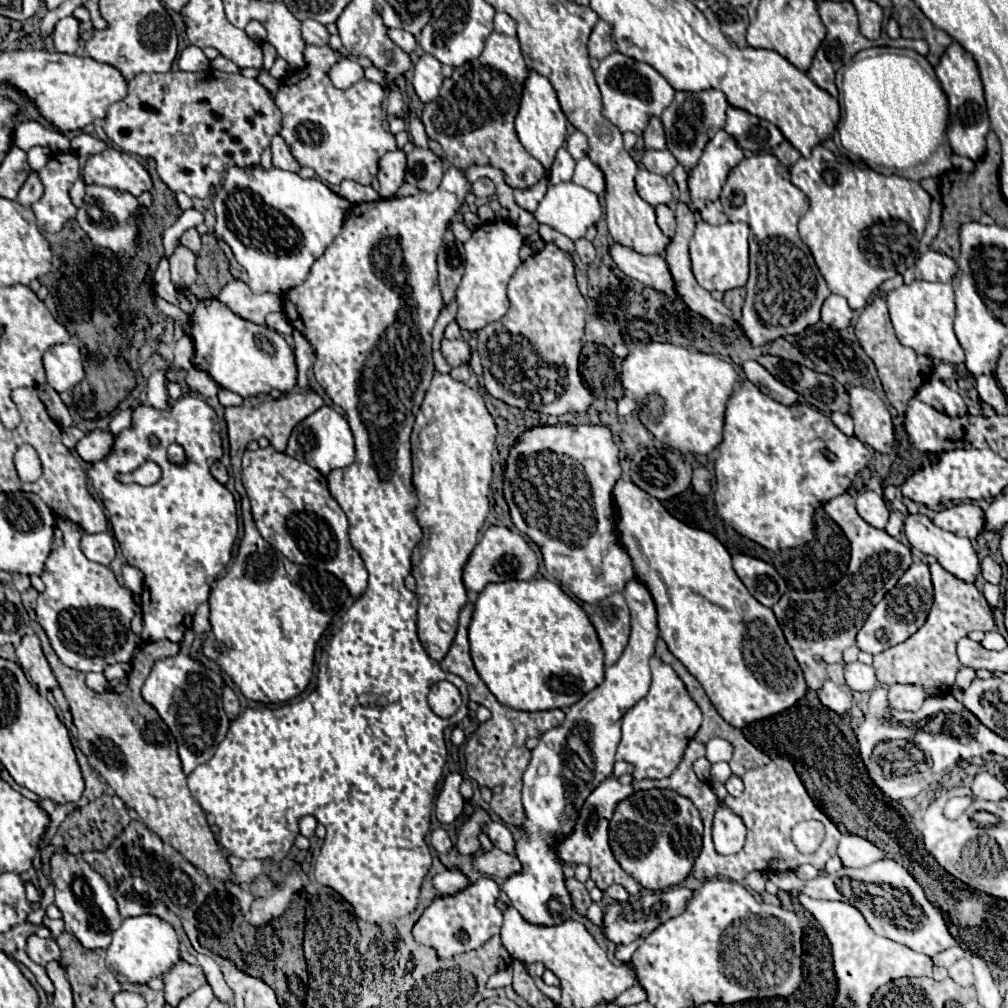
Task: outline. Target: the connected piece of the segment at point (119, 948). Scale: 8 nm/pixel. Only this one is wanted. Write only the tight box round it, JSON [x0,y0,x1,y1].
[105,916,179,982]

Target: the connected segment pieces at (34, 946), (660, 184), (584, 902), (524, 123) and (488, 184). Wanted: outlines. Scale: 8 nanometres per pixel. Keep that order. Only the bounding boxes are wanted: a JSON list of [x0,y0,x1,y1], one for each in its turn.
[[25,936,61,966],[635,168,671,206],[565,878,591,918],[515,68,567,170],[471,178,495,198]]

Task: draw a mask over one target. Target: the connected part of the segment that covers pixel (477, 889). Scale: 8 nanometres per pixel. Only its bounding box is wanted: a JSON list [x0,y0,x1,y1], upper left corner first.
[411,876,503,960]

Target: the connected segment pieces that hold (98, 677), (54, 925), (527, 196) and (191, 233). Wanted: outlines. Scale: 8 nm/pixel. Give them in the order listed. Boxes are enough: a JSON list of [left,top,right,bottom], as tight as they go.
[[87,672,107,692],[41,916,64,938],[515,178,547,212],[179,228,201,254]]

